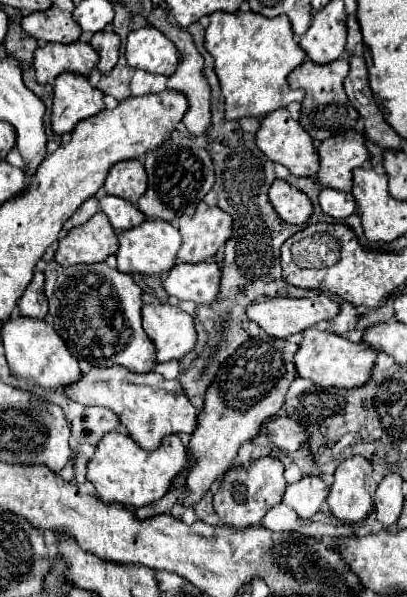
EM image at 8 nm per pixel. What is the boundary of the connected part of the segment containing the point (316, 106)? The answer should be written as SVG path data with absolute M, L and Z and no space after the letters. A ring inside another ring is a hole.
M336 59L326 65L318 65L314 61L304 61L296 71L290 73L288 81L292 89L304 89L306 97L302 101L302 113L300 113L300 123L308 131L312 139L330 139L334 135L340 135L342 131L354 129L360 115L358 111L350 105L346 91L344 91L344 79L348 75L348 63L346 59Z

